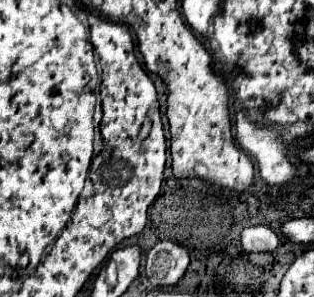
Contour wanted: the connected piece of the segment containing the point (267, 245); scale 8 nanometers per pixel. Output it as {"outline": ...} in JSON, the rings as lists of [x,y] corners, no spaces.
{"outline":[[[255,225],[255,227],[243,229],[239,233],[239,241],[247,253],[273,251],[279,245],[279,235],[273,229],[269,229],[267,225]]]}

